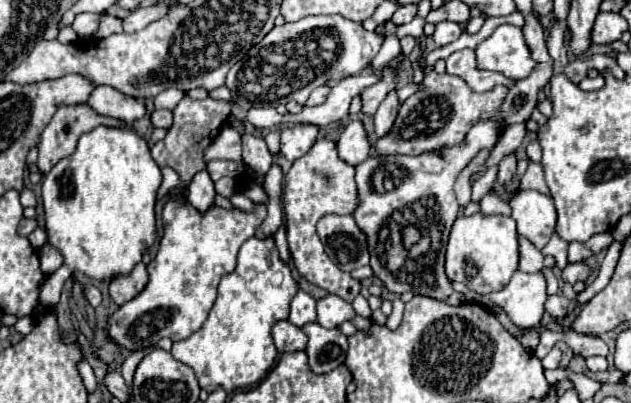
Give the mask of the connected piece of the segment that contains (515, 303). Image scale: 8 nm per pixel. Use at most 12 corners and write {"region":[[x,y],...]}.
{"region":[[517,271],[497,293],[499,305],[519,327],[539,325],[545,313],[543,273]]}

